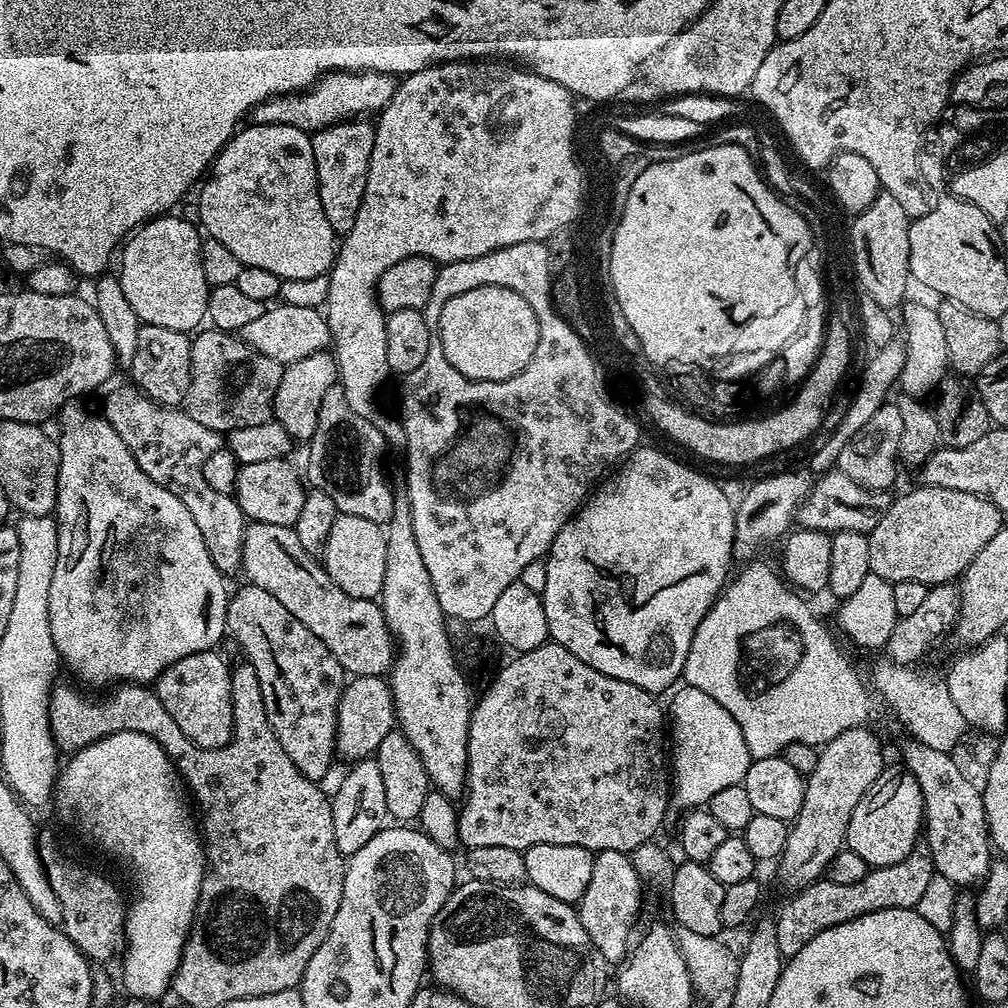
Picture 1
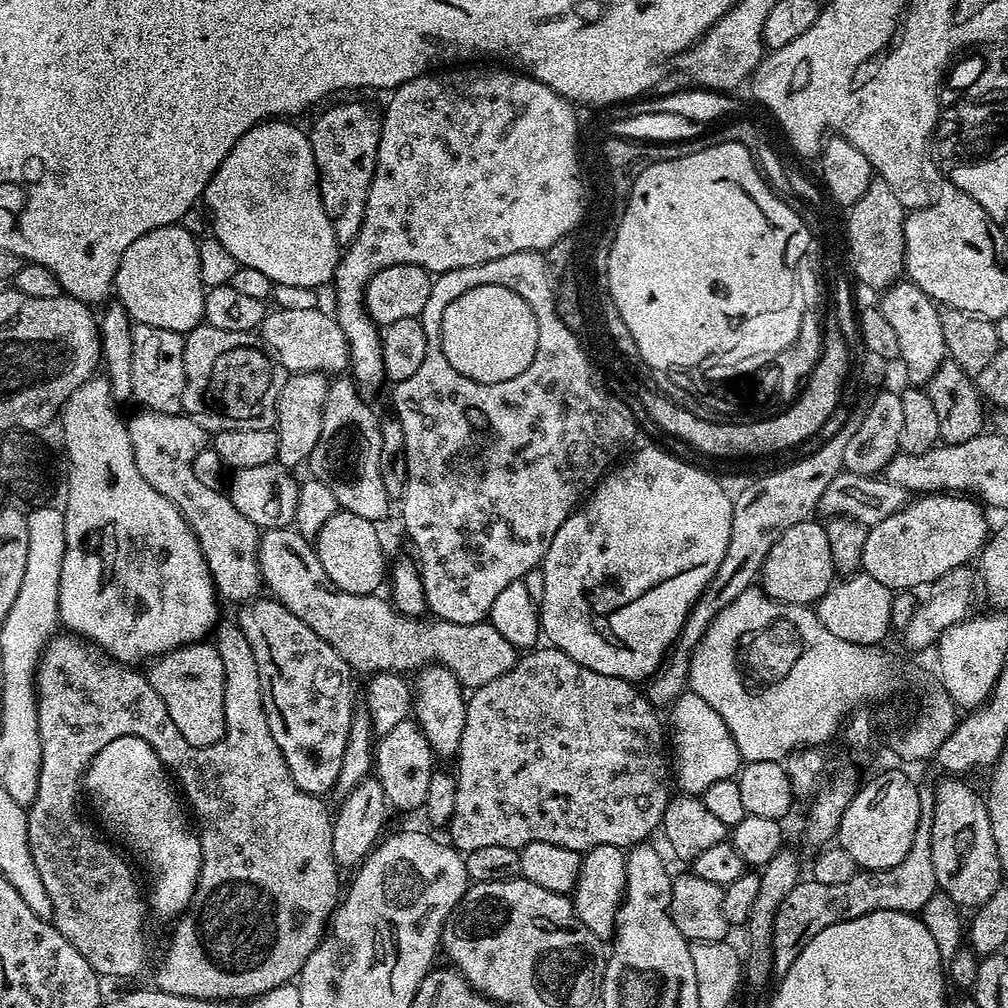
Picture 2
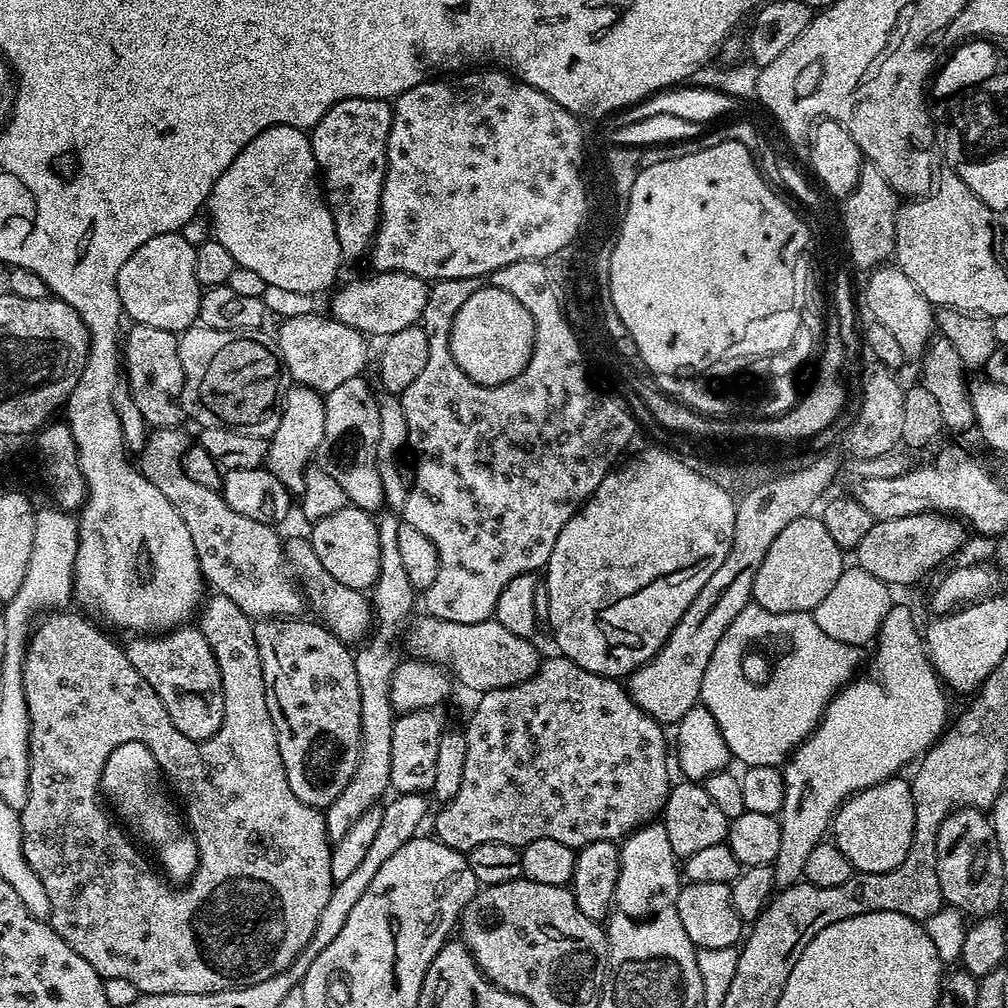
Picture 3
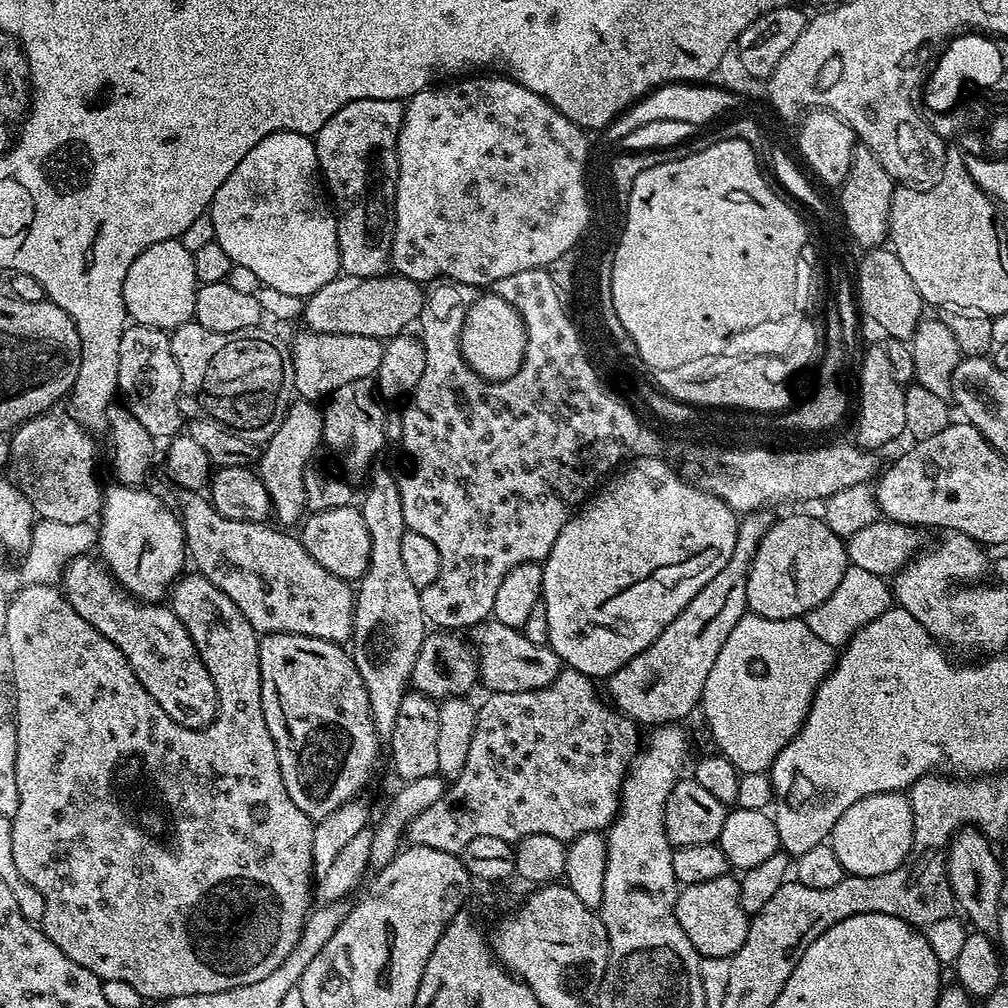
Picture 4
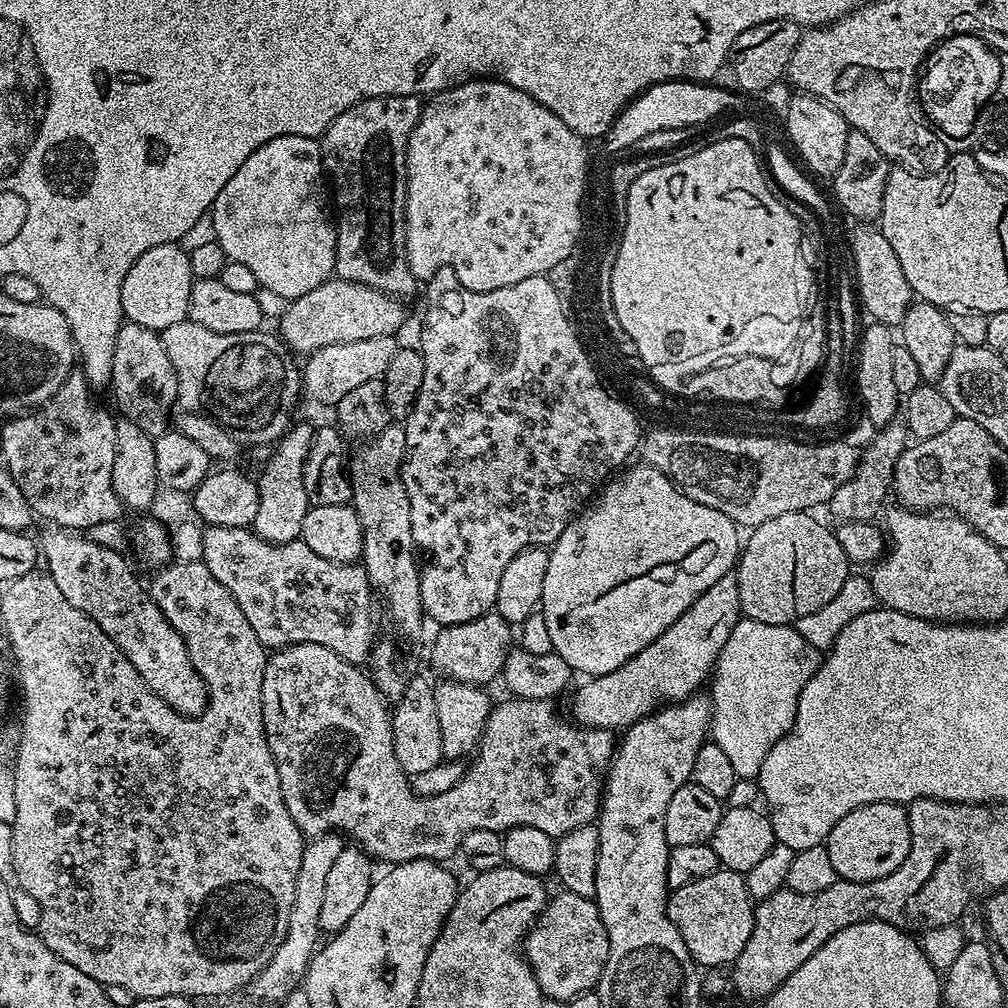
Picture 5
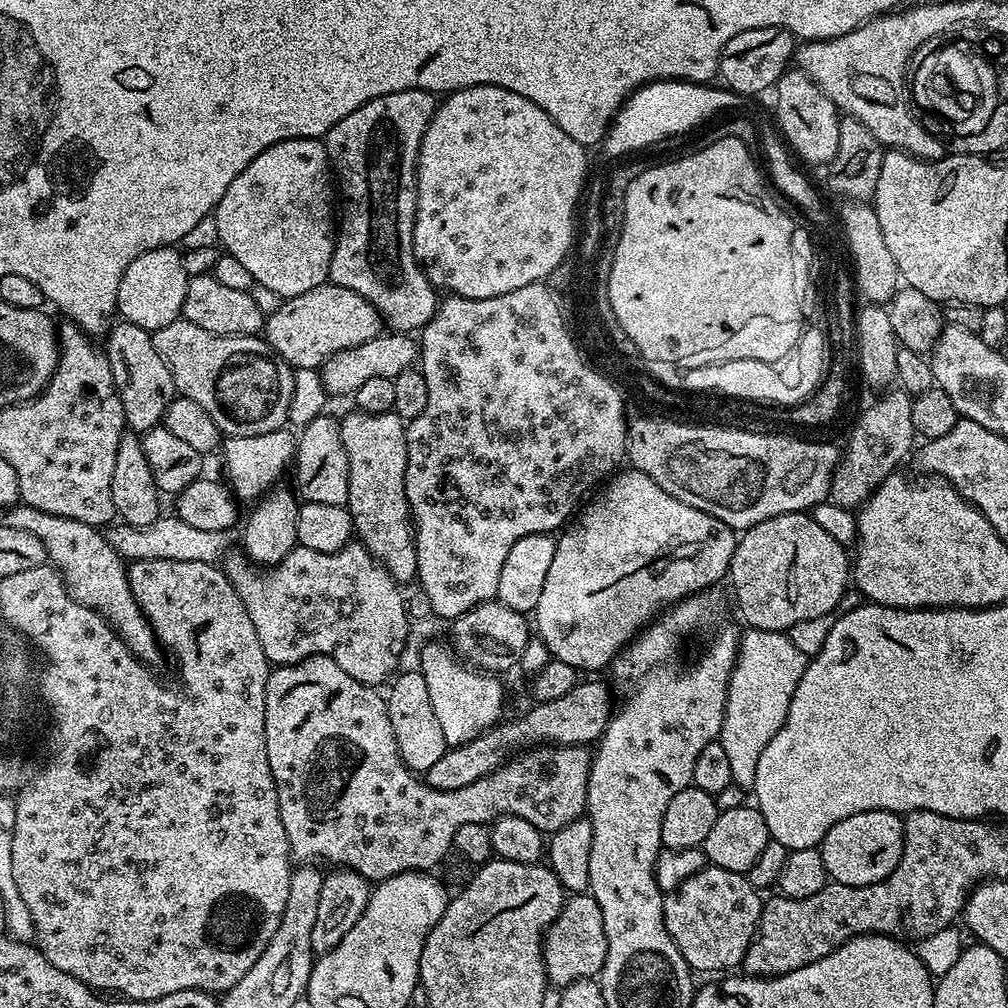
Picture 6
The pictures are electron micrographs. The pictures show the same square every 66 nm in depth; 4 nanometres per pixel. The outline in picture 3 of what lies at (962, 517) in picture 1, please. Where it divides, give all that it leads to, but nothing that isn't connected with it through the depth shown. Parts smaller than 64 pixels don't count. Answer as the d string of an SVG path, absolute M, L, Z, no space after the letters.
M923 512L906 518L875 521L854 550L857 565L889 586L918 581L950 557L964 542L965 525L945 513Z

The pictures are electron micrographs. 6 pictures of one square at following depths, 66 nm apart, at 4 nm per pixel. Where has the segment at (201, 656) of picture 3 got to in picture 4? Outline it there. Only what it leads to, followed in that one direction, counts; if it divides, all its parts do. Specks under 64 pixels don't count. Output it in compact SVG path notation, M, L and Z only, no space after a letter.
M92 554L76 556L64 566L62 595L70 606L74 606L78 615L86 618L90 626L94 626L94 630L98 630L103 636L110 638L114 646L118 646L130 670L134 670L138 682L146 686L150 698L154 698L154 702L158 702L158 706L162 706L162 710L166 710L166 714L170 714L174 722L187 728L205 728L216 717L218 690L214 686L214 678L210 678L210 670L202 662L186 626L180 621L178 614L172 612L171 607L160 602L141 602L136 597L129 596L116 583L111 572Z

